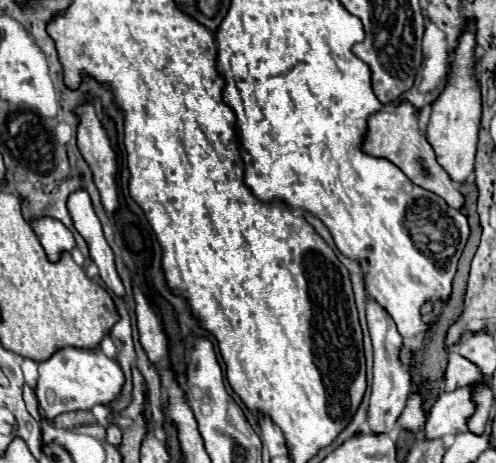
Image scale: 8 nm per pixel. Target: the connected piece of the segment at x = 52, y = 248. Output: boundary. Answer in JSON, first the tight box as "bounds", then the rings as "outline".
{"bounds":[30,217,76,261],"outline":[[[54,217],[32,219],[30,225],[32,225],[34,233],[38,235],[42,247],[46,249],[50,261],[58,261],[62,251],[72,251],[76,247],[70,229],[62,221],[54,219]]]}

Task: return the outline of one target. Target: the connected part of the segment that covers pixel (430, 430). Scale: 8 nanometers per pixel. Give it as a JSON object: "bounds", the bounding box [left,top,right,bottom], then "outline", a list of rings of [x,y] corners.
{"bounds":[424,387,476,439],"outline":[[[460,387],[452,393],[442,393],[436,399],[424,425],[424,439],[438,439],[466,431],[466,421],[476,409],[470,399],[470,389],[472,387]]]}

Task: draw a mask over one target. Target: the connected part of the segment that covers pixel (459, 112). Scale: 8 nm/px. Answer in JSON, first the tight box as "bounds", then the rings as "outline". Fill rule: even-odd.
{"bounds":[428,23,480,185],"outline":[[[474,23],[466,25],[456,49],[456,61],[452,63],[452,73],[448,85],[444,87],[438,101],[432,105],[432,121],[428,123],[428,143],[436,153],[436,161],[452,177],[454,183],[462,185],[474,171],[474,155],[478,145],[480,129],[480,89],[474,81]]]}

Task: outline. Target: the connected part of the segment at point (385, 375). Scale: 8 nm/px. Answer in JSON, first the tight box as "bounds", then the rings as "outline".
{"bounds":[366,297,410,433],"outline":[[[372,297],[366,299],[366,317],[368,317],[368,329],[374,345],[374,379],[372,379],[372,395],[370,395],[370,411],[368,411],[368,425],[372,433],[390,433],[398,425],[398,417],[404,411],[406,399],[410,395],[410,373],[400,363],[398,351],[402,347],[402,337],[396,329],[396,323],[392,317],[388,317],[388,311],[372,301]]]}

